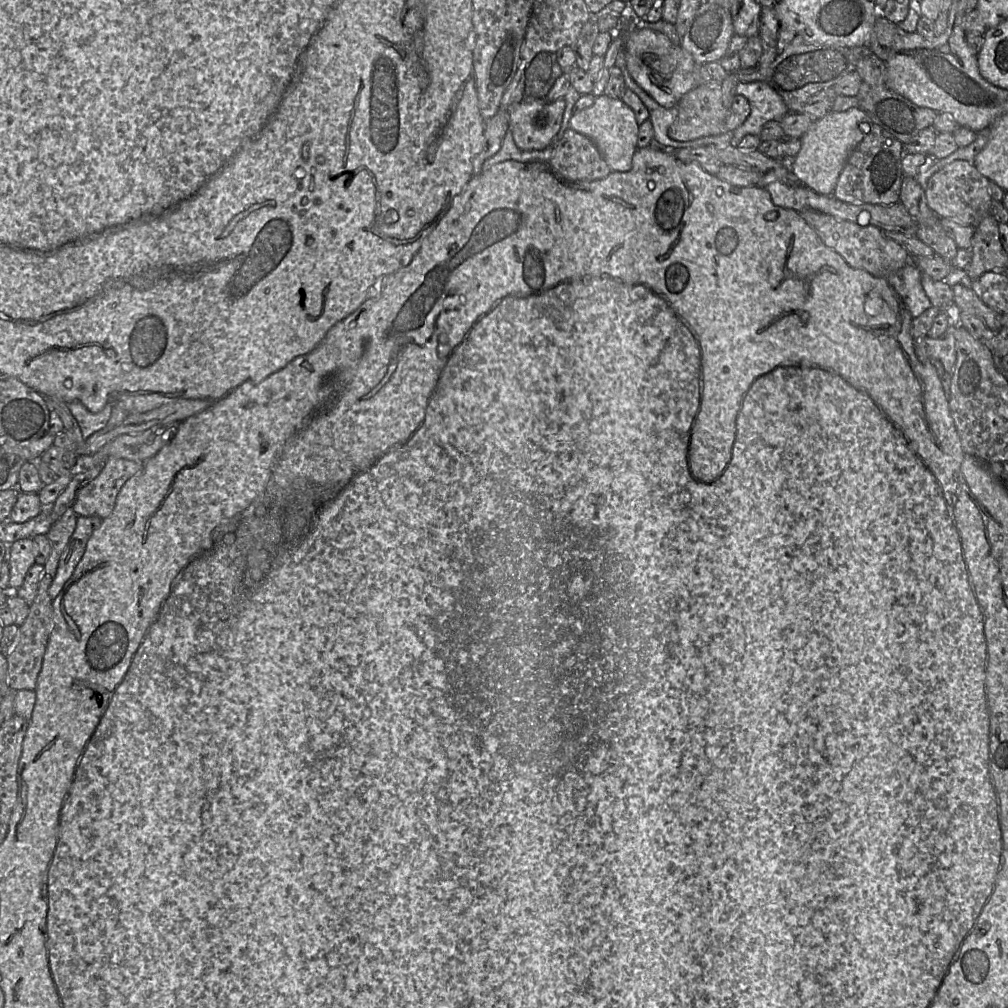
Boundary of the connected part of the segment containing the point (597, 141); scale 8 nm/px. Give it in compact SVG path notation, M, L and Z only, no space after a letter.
M605 94L597 96L590 107L573 113L568 125L572 130L588 137L595 144L611 171L626 172L630 170L633 155L637 150L639 125L633 111L621 99L610 98Z

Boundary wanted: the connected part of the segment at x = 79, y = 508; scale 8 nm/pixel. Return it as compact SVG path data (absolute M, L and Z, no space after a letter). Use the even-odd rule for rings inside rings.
M108 457L101 472L82 488L72 505L78 516L106 519L115 507L116 498L128 479L137 474L143 463Z

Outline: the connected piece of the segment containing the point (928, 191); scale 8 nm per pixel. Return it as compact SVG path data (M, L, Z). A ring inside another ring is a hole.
M956 160L935 172L924 186L928 207L940 218L950 219L960 225L974 222L990 213L992 198L988 192L989 180L975 166L964 160Z

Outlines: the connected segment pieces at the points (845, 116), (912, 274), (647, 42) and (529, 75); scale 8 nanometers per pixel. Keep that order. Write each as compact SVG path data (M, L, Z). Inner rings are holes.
M851 107L848 110L840 112L830 111L825 116L813 121L808 130L800 138L801 146L798 153L792 161L787 161L792 175L798 183L817 194L831 195L848 156L869 132L869 126L871 124L874 123L869 119L866 113L858 107Z
M913 263L906 264L898 272L899 278L893 280L893 289L910 315L916 318L932 307L921 284L922 272Z
M623 25L623 46L626 68L631 78L660 106L674 108L695 87L694 68L697 63L690 53L674 45L666 35L650 28Z
M539 53L532 60L525 74L525 98L546 99L562 73L554 53Z

